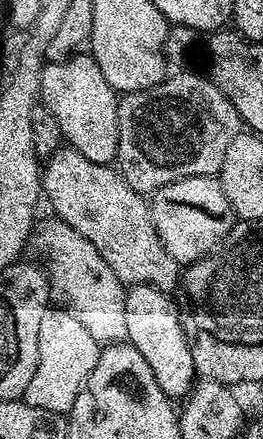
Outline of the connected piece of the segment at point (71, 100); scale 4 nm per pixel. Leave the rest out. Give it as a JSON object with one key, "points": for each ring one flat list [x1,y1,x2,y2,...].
{"points":[[77,52,65,62,48,62,40,73,42,106,52,113,60,134,71,149,77,150,86,160,103,166,115,163,118,152,118,94,102,74,102,68,92,59,91,53]]}

